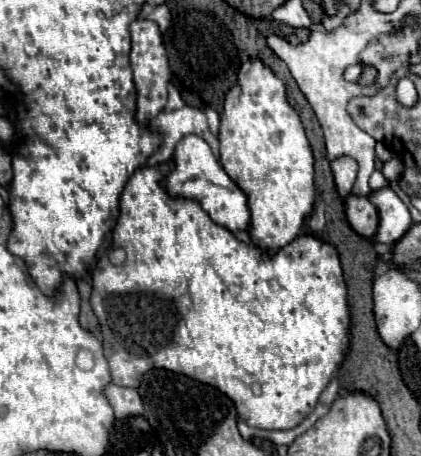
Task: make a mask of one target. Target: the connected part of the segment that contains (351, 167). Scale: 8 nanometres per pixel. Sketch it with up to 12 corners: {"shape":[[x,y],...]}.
{"shape":[[348,155],[332,161],[338,193],[348,197],[358,163]]}

